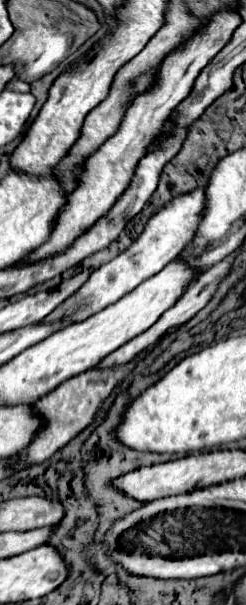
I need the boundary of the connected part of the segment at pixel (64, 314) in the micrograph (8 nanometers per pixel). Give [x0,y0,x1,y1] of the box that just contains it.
[43,188,205,324]

